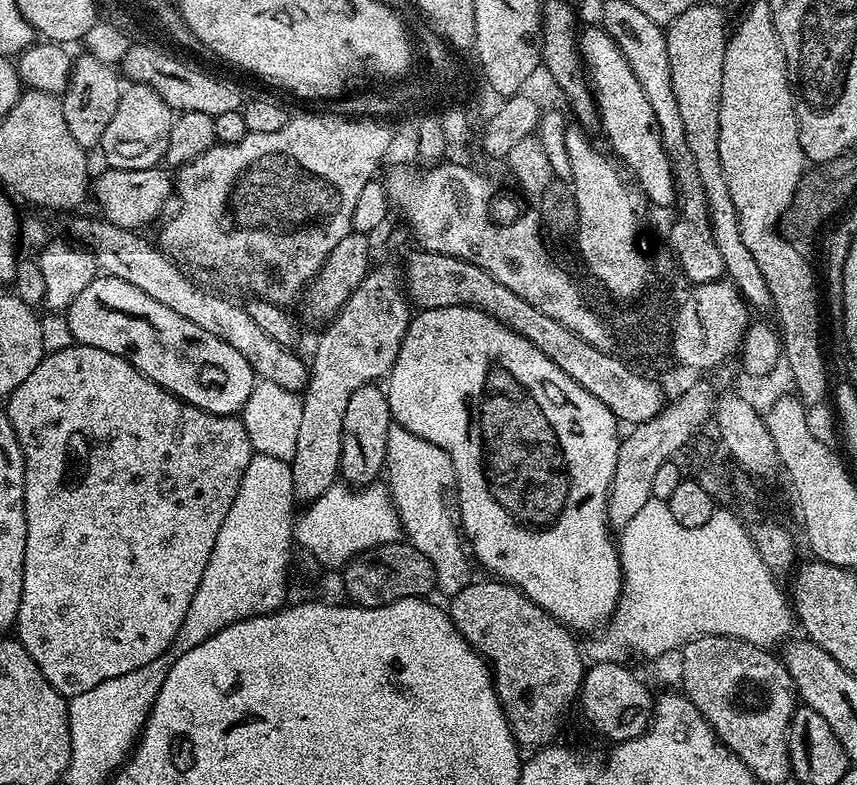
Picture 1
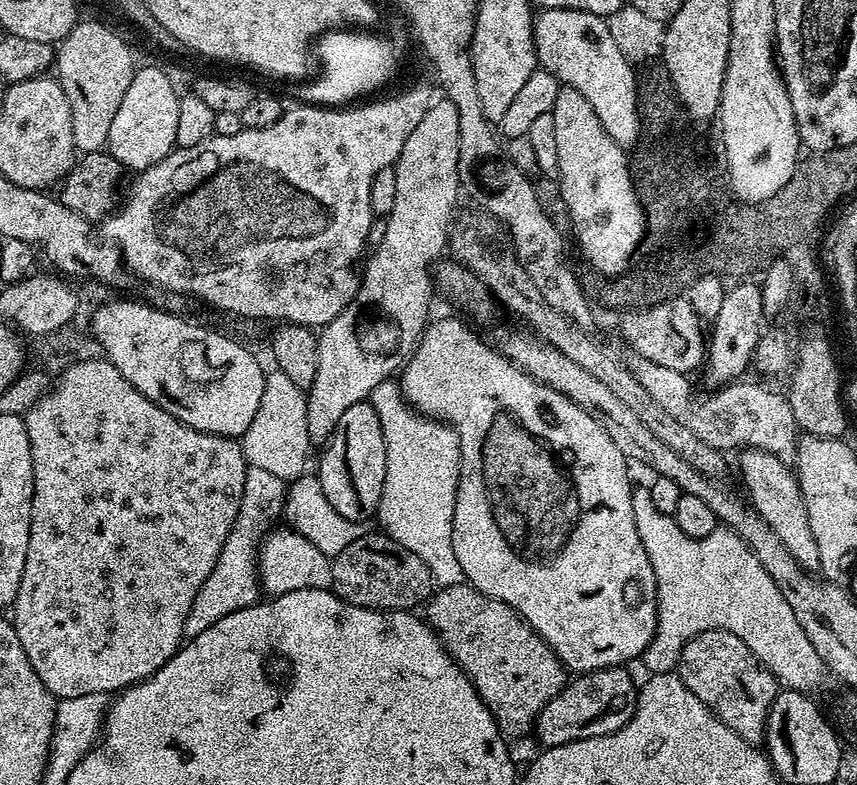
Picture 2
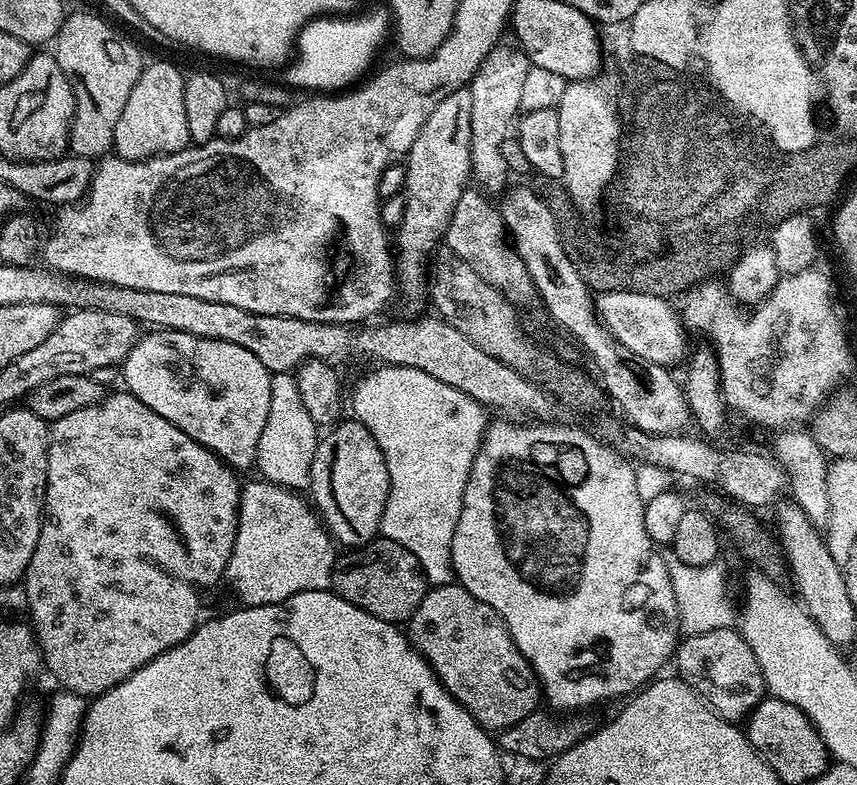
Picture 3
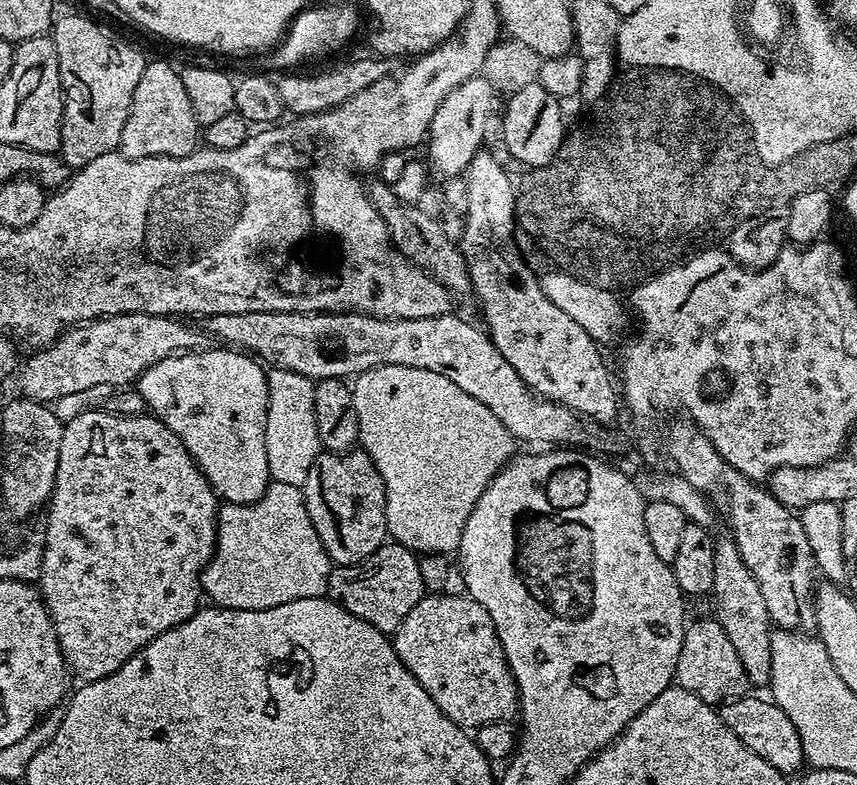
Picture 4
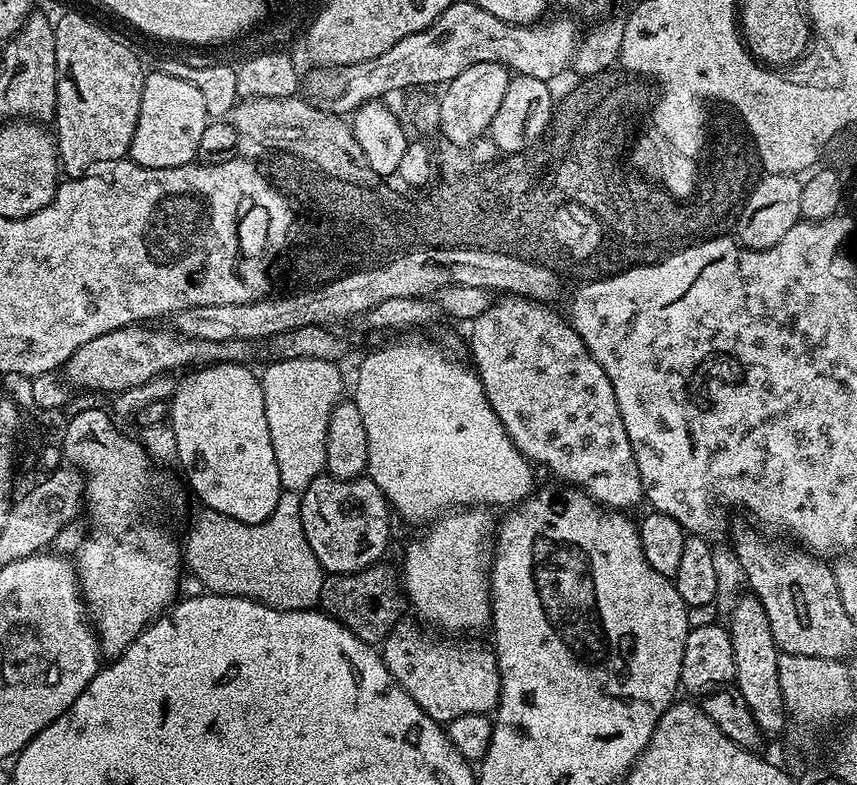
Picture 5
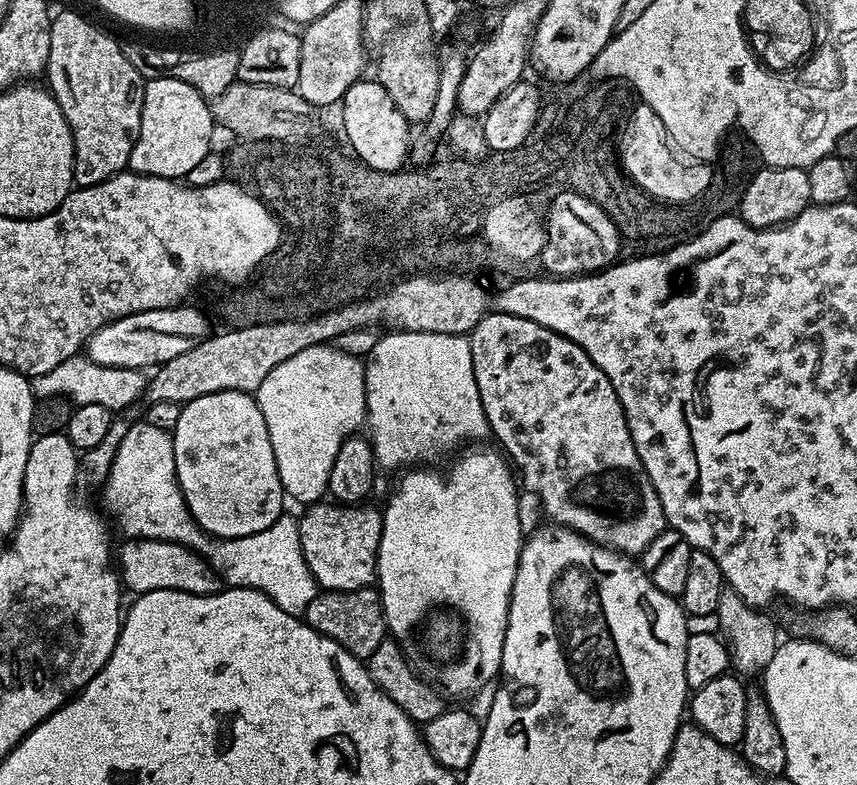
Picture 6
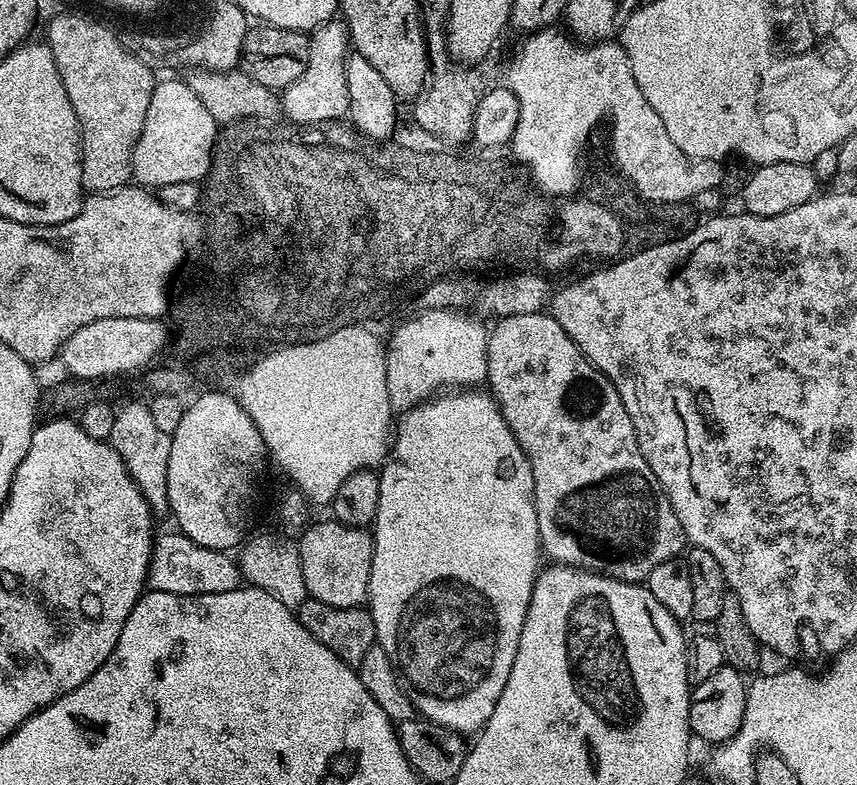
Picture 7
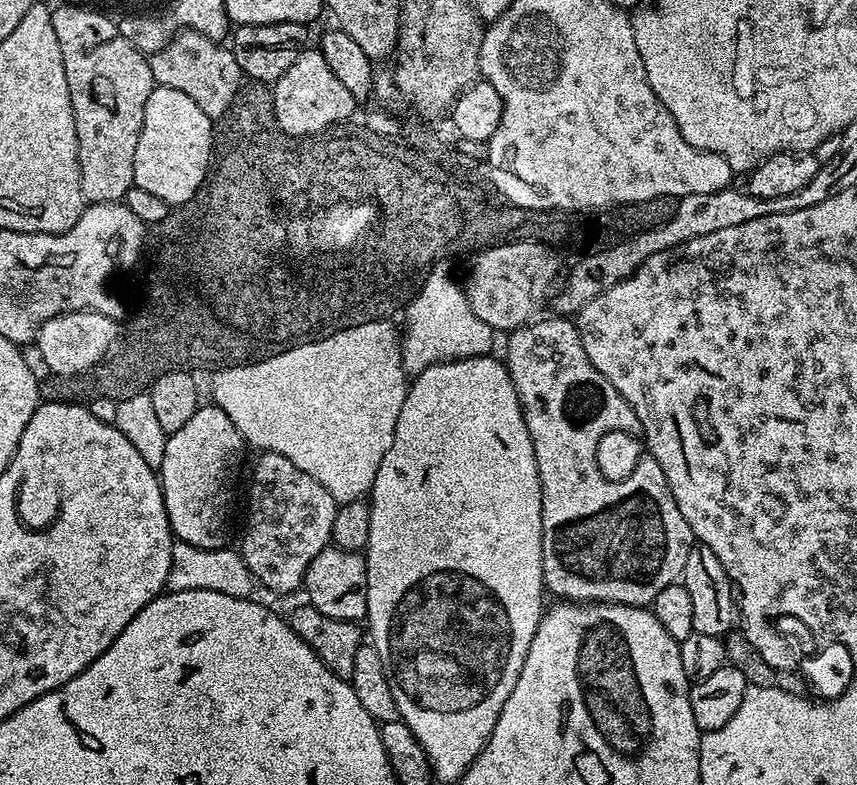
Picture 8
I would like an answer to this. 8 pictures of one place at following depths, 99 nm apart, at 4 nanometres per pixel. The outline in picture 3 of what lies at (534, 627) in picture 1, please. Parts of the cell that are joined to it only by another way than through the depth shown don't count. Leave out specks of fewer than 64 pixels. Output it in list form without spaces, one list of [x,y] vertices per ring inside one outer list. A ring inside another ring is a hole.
[[[459,582],[429,587],[416,613],[407,621],[406,635],[427,660],[444,689],[489,733],[498,734],[537,711],[539,704],[536,703],[541,703],[542,689],[530,662],[526,662],[524,655],[514,646],[500,615],[486,606],[486,602],[478,602],[478,598]]]

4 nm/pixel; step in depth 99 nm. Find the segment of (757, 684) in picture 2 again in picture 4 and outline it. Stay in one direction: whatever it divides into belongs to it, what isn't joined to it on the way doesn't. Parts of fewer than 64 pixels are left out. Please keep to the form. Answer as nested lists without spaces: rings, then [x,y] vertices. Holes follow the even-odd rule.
[[[715,618],[696,620],[687,625],[682,638],[682,650],[678,654],[675,683],[679,687],[698,694],[707,704],[716,706],[743,693],[749,687],[748,675],[738,659],[726,630]]]

